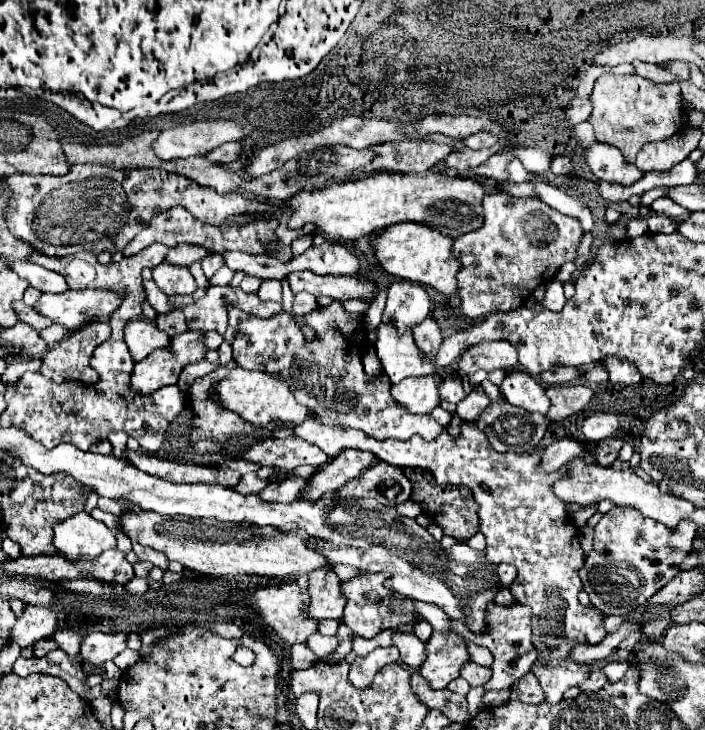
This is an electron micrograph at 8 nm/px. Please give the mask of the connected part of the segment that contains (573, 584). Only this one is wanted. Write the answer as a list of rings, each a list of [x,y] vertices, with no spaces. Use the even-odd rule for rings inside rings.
[[[313,418],[297,424],[293,432],[297,438],[319,446],[331,458],[345,448],[367,450],[375,458],[393,466],[429,470],[439,484],[463,484],[471,488],[473,498],[479,504],[479,532],[483,532],[487,538],[487,558],[491,562],[509,562],[517,568],[517,582],[509,586],[513,602],[525,604],[533,612],[533,646],[539,656],[531,672],[539,680],[547,702],[559,702],[567,688],[589,678],[593,670],[591,664],[579,664],[571,660],[569,654],[577,644],[599,644],[607,636],[607,630],[603,626],[605,614],[597,608],[587,608],[577,600],[577,594],[583,588],[577,572],[585,564],[585,552],[579,546],[579,530],[569,516],[565,502],[553,492],[553,484],[569,474],[567,466],[559,468],[557,472],[545,472],[539,468],[541,452],[493,452],[487,436],[475,428],[473,422],[463,422],[463,432],[459,438],[451,438],[447,432],[443,432],[431,442],[421,440],[421,436],[377,442],[353,428],[329,428]]]

